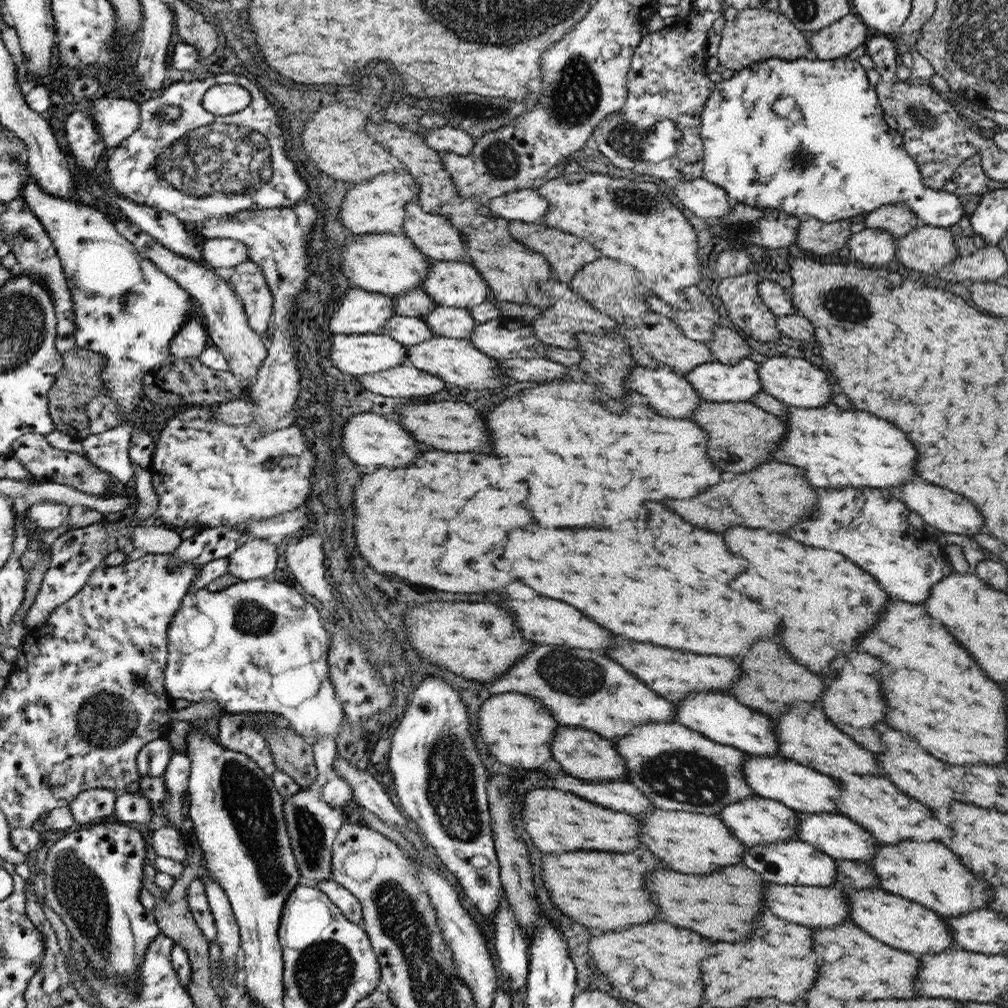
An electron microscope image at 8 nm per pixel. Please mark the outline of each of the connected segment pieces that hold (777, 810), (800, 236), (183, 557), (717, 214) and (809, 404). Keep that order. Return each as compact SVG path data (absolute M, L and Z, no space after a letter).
M755 795L725 806L717 815L724 821L724 826L747 847L760 844L780 843L796 838L799 811L769 798Z
M816 218L802 219L796 231L796 246L816 254L819 259L836 254L852 236L848 219L824 223Z
M206 527L183 540L179 548L170 552L172 569L182 561L204 566L213 560L226 558L252 538L250 533L232 527Z
M704 177L680 181L675 184L675 188L680 202L696 216L702 216L704 219L726 217L732 209L732 204L735 204L720 185L708 182Z
M776 356L767 358L766 362L760 364L758 374L763 391L789 407L812 408L833 404L831 400L834 391L829 373L818 368L813 362L804 358Z

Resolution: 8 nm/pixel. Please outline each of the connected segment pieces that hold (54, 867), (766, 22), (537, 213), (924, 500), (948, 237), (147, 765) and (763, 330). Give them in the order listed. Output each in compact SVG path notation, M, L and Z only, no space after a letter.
M113 820L112 824L89 824L78 832L66 834L46 854L43 864L46 893L43 902L60 916L73 940L83 950L88 965L100 977L137 978L149 945L162 932L155 914L148 912L139 899L145 878L144 860L146 842L142 834L125 824L114 824Z
M730 6L725 9L724 16L726 24L720 34L722 38L718 54L712 64L739 71L769 58L792 60L802 58L811 51L805 31L796 29L792 21L781 12L750 7L738 11Z
M532 187L491 199L488 201L488 209L496 218L530 224L542 222L548 211L548 202L542 198L537 187Z
M914 478L910 482L899 486L895 490L902 504L906 506L910 512L918 513L931 527L936 527L942 532L950 532L950 534L962 534L962 536L971 536L971 534L982 534L982 514L976 510L976 506L972 506L972 502L968 502L964 496L954 494L950 490L944 490L940 486L932 486L919 478Z
M922 225L894 240L896 258L913 271L936 273L959 257L949 228Z
M166 739L152 740L138 752L137 764L142 778L160 776L172 758L173 747Z
M748 270L740 276L732 276L732 278L724 278L719 280L717 293L724 303L725 309L729 312L732 322L740 328L738 332L744 337L752 337L760 342L772 343L778 341L782 336L777 327L777 316L769 311L769 308L762 302L758 294L758 282L760 282L759 274Z

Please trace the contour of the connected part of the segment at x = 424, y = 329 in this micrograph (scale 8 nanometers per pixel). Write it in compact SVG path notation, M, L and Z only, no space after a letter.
M398 314L387 322L386 328L382 329L380 333L388 338L394 338L396 342L403 343L407 347L418 345L435 336L435 332L427 326L422 317Z

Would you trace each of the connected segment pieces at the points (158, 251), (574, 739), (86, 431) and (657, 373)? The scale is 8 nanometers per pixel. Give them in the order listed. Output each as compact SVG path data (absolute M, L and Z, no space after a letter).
M113 217L111 221L119 234L123 235L140 254L149 258L150 262L154 262L156 268L163 271L168 278L174 279L180 287L184 287L192 298L196 298L195 306L201 311L210 345L226 357L228 370L249 382L258 377L259 369L262 368L268 355L268 342L250 325L243 301L230 283L222 280L216 274L216 270L200 265L186 255L172 251L171 248L164 247L154 236L146 234L129 220Z
M559 726L555 740L551 742L552 759L558 762L567 774L593 782L614 782L626 780L627 767L615 744L582 727Z
M75 347L64 353L63 369L56 374L56 380L48 390L48 411L55 421L55 428L69 434L75 441L91 437L89 418L86 413L87 402L93 397L107 394L107 387L101 374L107 365L107 359L102 354Z
M638 366L629 372L623 380L623 386L643 396L643 400L653 406L660 416L668 418L688 419L701 403L701 396L684 375L675 373L670 367L644 368Z

